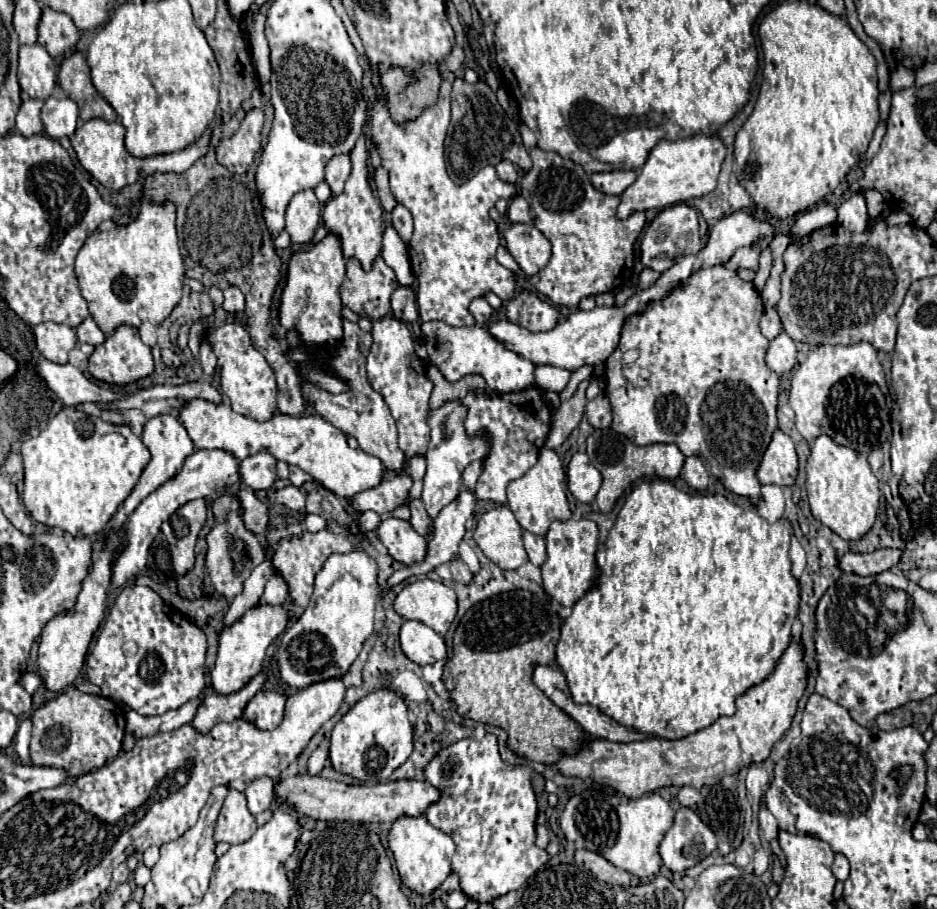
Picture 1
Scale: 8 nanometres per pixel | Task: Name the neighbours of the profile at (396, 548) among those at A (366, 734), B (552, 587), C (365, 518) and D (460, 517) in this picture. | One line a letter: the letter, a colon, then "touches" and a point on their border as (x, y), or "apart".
A: apart
B: apart
C: touches (379, 523)
D: touches (424, 558)

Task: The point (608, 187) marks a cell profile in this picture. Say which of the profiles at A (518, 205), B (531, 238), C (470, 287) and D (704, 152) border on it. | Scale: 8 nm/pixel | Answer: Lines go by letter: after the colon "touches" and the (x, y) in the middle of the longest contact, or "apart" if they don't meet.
A: apart
B: apart
C: apart
D: touches (631, 183)

